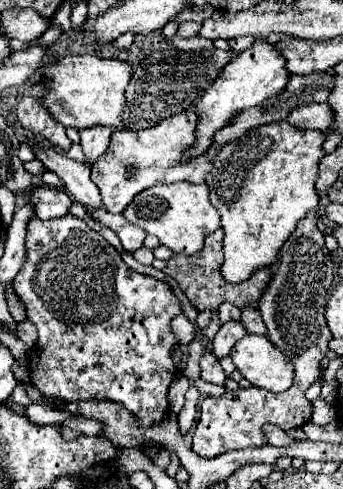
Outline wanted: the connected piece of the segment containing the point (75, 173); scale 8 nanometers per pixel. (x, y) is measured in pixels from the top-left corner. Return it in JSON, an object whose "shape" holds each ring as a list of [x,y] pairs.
{"shape":[[[32,145],[32,149],[36,159],[40,159],[46,165],[46,169],[54,171],[66,183],[66,189],[70,191],[70,195],[76,201],[80,201],[88,209],[88,213],[92,209],[102,207],[100,191],[90,181],[90,165],[68,159],[62,151],[56,151],[56,147]]]}

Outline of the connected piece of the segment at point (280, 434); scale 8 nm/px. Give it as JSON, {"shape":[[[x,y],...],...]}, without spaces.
{"shape":[[[264,427],[268,443],[274,447],[292,447],[292,443],[298,443],[298,439],[290,437],[286,431],[278,429],[278,427]]]}

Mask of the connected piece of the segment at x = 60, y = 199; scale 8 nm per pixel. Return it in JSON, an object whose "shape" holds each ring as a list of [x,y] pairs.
{"shape":[[[36,187],[32,191],[30,201],[34,203],[36,217],[40,219],[54,219],[54,217],[64,217],[70,213],[72,199],[64,189],[54,189],[54,187]]]}

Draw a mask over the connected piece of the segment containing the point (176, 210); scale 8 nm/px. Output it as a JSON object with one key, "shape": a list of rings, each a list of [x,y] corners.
{"shape":[[[178,181],[172,185],[154,185],[144,189],[132,203],[124,209],[128,223],[138,225],[150,235],[156,235],[162,245],[174,253],[194,255],[204,247],[206,235],[220,227],[220,215],[208,199],[208,185],[194,185],[188,181]]]}

